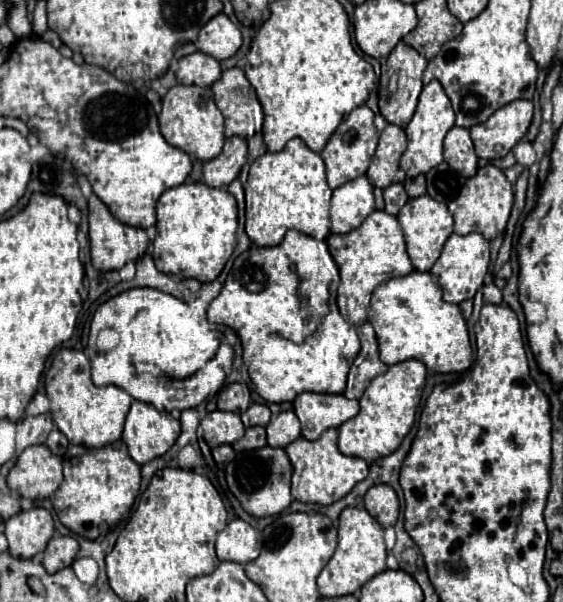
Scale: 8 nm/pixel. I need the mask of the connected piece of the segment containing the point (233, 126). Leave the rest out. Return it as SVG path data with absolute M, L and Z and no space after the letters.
M233 67L223 71L211 89L217 107L225 117L227 137L239 135L249 139L262 130L263 109L243 69Z

